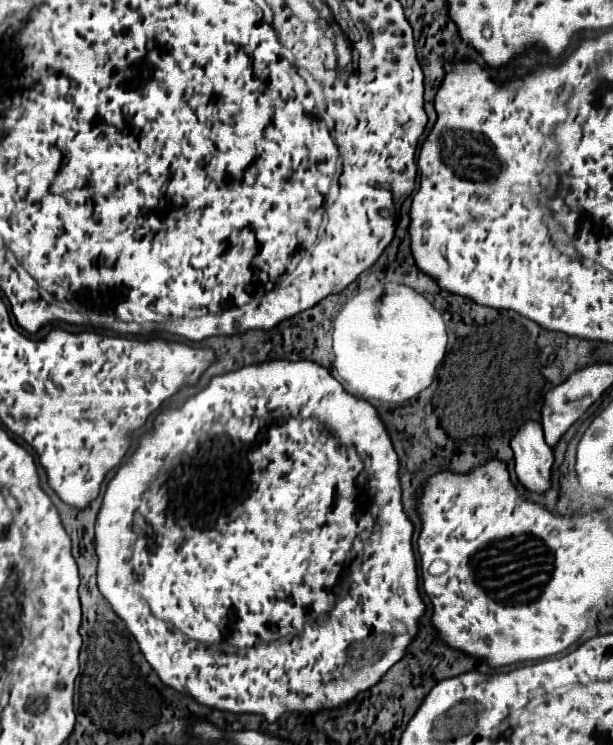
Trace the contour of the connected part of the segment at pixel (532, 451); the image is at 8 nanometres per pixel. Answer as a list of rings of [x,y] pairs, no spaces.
[[[523,423],[509,445],[515,453],[515,473],[519,481],[529,491],[547,491],[551,485],[553,449],[543,439],[541,423]]]

